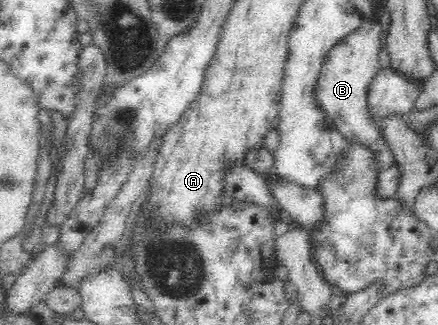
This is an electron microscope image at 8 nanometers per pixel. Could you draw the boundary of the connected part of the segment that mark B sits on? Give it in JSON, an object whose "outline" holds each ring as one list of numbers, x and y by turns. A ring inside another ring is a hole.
{"outline":[[373,18,362,23,354,33,347,35,340,43,336,43,328,52,322,64,313,98,316,105,325,113,331,128,338,130,348,141,360,140,366,146,376,150,381,161,381,169,394,165,394,157,383,139,377,120,368,111,368,87,371,86,380,69,380,36,383,36,380,23]]}

